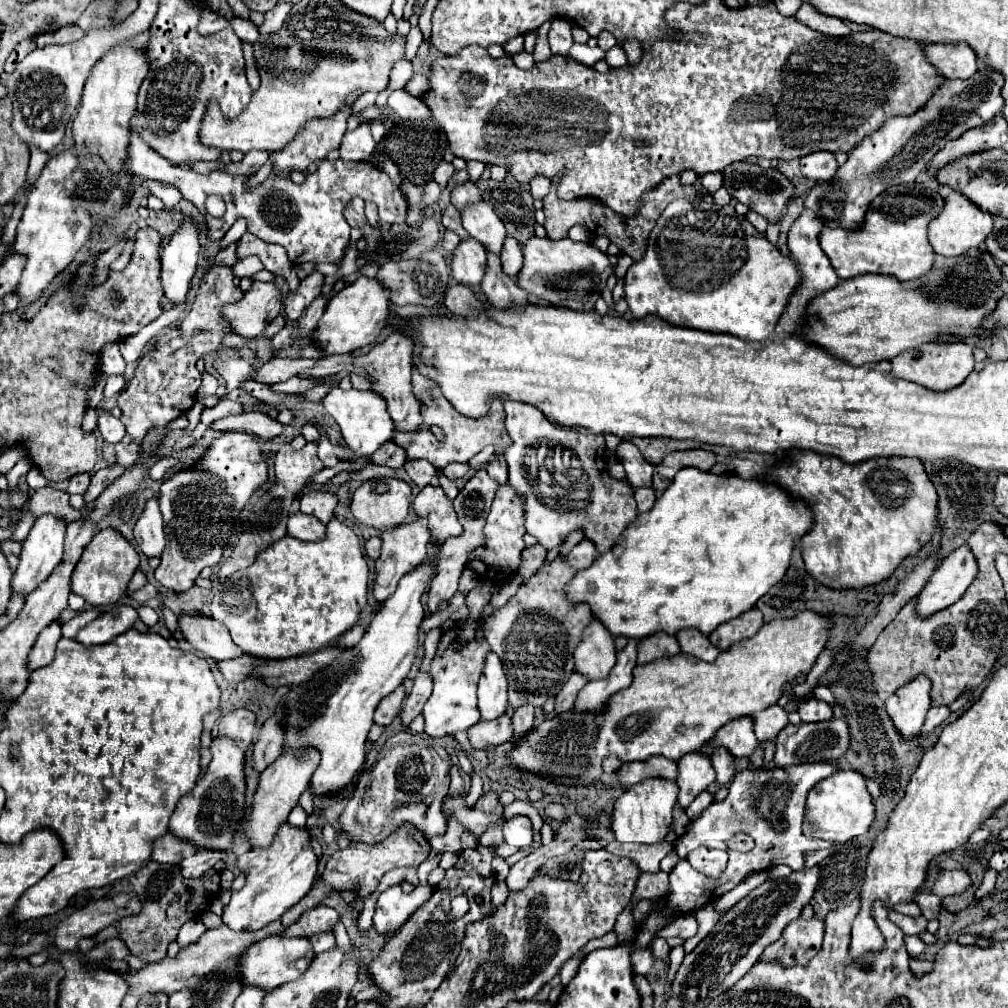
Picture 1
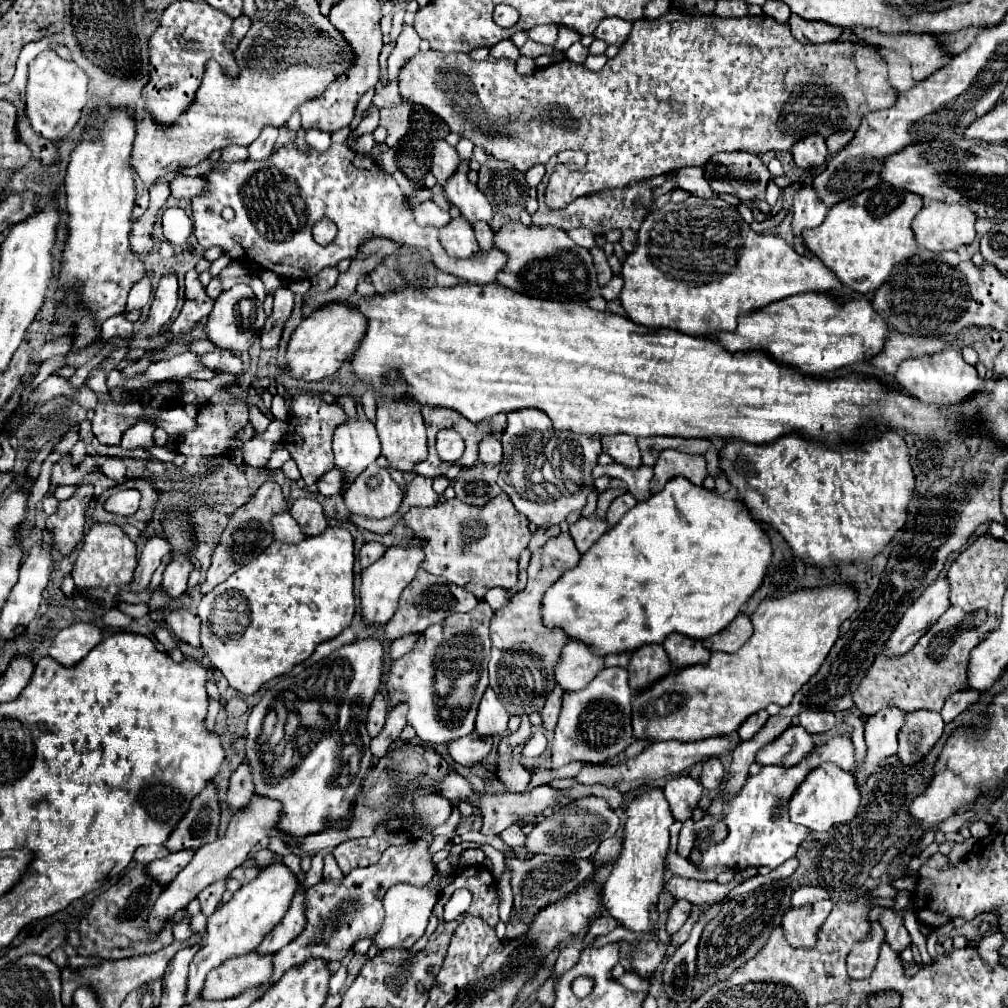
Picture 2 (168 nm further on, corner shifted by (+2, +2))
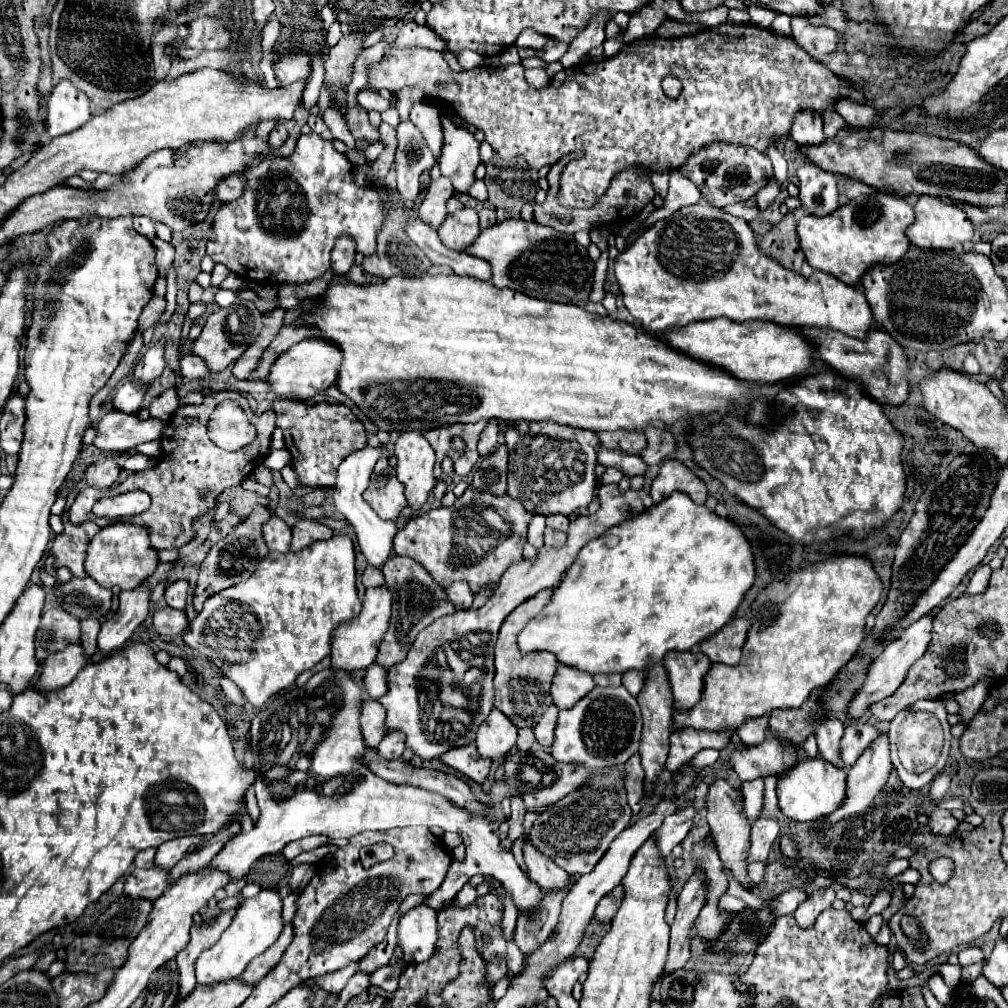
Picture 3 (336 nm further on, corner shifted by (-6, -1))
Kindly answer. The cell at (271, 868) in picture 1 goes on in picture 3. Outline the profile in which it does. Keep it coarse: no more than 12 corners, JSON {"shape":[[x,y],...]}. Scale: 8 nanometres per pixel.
{"shape":[[277,890],[241,902],[197,958],[197,984],[239,978],[283,930]]}

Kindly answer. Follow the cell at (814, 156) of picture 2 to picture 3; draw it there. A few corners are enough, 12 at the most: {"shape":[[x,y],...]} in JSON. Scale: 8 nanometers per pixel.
{"shape":[[813,110],[793,118],[791,138],[803,144],[823,142],[823,120]]}

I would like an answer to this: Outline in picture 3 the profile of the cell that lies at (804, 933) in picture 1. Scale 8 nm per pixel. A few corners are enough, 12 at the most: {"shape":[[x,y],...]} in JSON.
{"shape":[[833,888],[815,890],[795,910],[799,926],[815,924],[815,918],[835,900]]}

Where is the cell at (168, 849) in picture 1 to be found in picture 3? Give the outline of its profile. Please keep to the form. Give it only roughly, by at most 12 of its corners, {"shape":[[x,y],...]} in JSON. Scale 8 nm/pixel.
{"shape":[[155,848],[139,852],[135,858],[137,868],[151,868]]}

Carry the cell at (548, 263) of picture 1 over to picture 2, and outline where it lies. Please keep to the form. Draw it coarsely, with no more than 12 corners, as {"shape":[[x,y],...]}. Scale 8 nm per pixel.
{"shape":[[507,223],[497,281],[539,299],[601,295],[591,251],[557,227]]}

